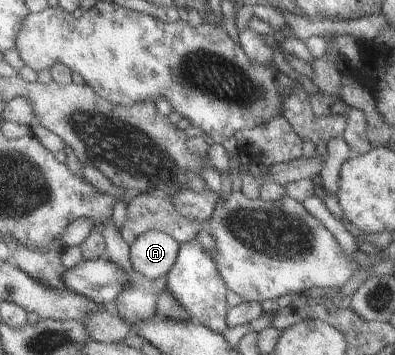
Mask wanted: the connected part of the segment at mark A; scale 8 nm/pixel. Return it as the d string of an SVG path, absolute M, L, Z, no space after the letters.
M150 230L141 235L131 248L133 265L150 280L166 276L175 267L183 243L172 234Z

